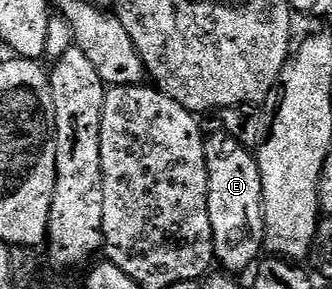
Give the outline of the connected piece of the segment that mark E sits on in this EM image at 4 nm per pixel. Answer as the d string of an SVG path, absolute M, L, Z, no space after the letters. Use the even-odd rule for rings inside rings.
M217 133L205 140L208 213L212 221L214 258L230 273L249 272L259 262L266 242L262 212L262 178L255 152L231 135ZM251 266L251 267L250 267ZM250 267L250 268L249 268Z

